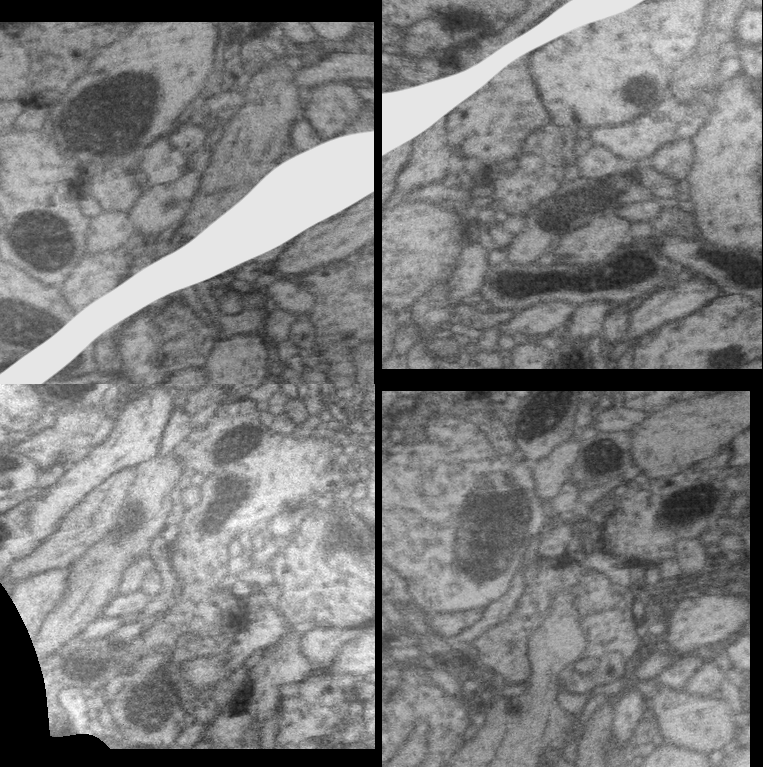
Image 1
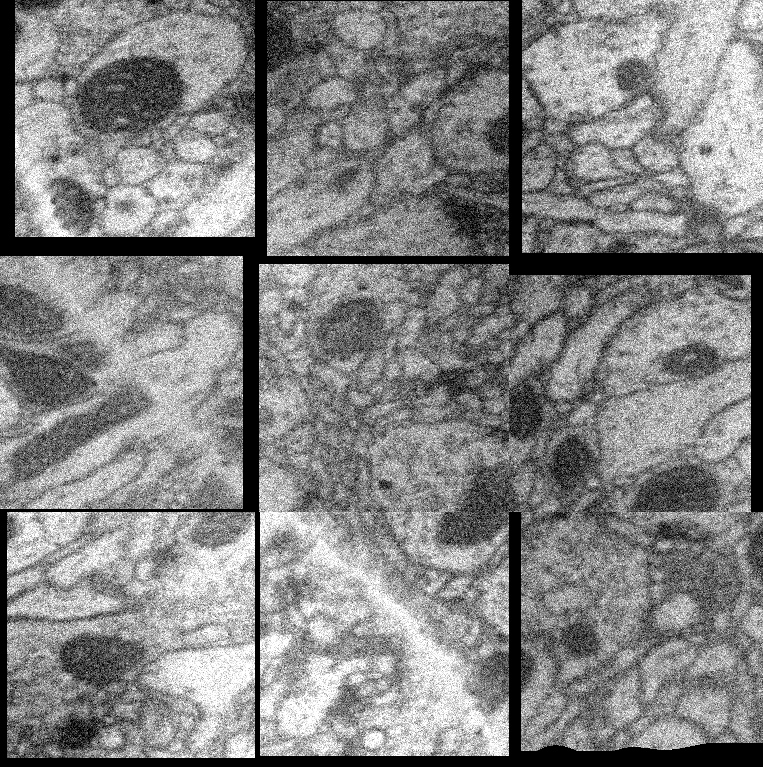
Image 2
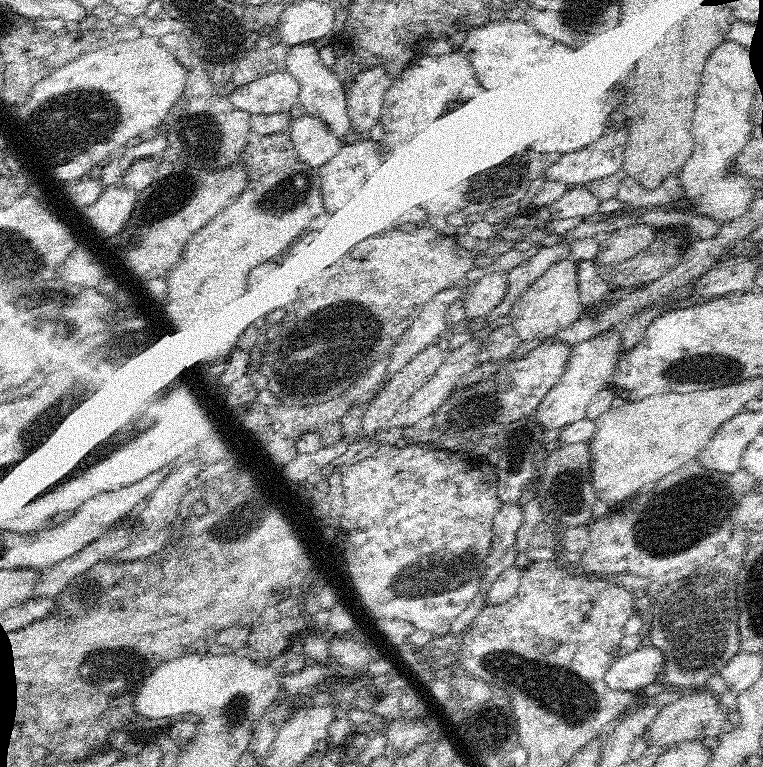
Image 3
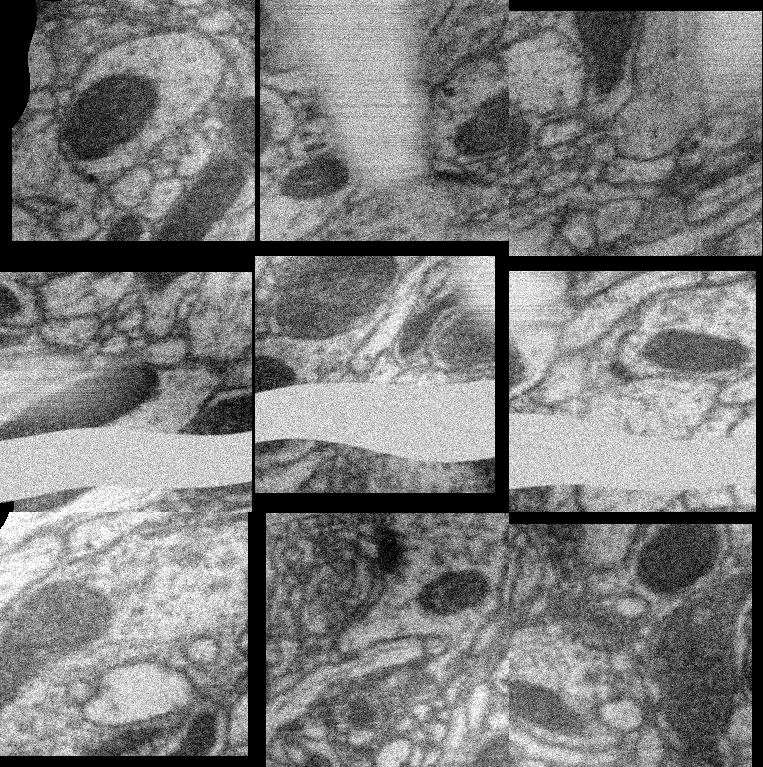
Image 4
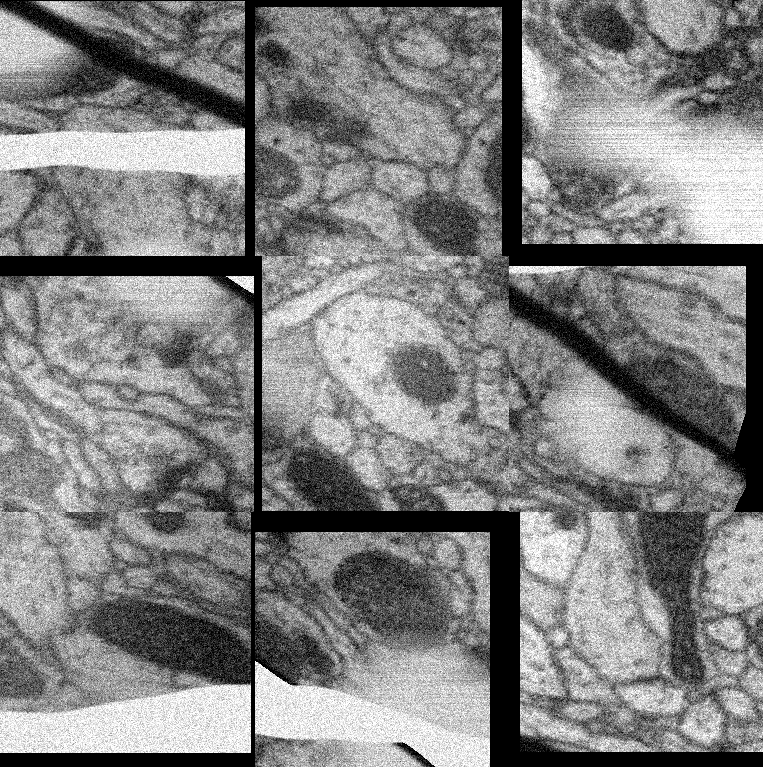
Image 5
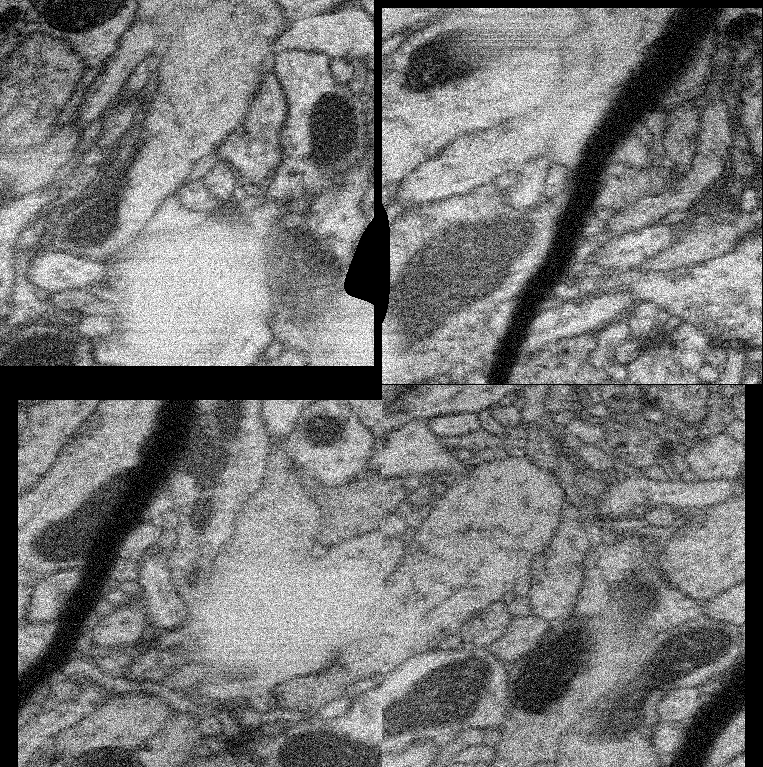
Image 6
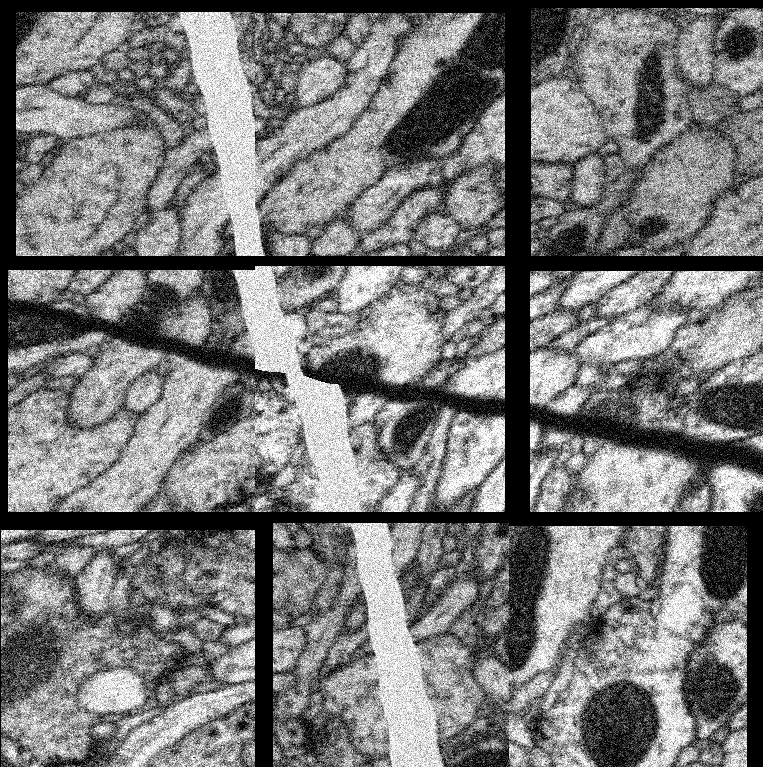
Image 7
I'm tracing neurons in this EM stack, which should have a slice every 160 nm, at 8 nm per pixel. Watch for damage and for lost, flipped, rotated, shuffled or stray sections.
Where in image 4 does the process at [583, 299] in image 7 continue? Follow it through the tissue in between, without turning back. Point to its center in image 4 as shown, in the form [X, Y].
[623, 169]

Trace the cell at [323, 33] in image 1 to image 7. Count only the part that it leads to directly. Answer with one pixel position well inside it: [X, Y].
[318, 80]

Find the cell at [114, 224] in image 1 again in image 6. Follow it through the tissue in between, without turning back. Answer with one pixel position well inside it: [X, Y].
[437, 694]

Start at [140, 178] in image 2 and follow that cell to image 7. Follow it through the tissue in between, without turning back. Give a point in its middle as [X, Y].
[87, 280]

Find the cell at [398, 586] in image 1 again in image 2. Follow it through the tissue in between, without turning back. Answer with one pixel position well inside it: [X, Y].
[329, 575]

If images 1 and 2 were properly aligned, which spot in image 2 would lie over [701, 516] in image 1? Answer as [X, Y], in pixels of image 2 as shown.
[687, 506]

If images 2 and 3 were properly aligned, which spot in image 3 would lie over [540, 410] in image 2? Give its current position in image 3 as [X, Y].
[546, 419]

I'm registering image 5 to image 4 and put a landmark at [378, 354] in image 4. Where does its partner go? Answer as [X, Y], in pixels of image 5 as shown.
[346, 661]

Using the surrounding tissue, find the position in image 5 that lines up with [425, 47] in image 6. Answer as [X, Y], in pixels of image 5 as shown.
[220, 631]

